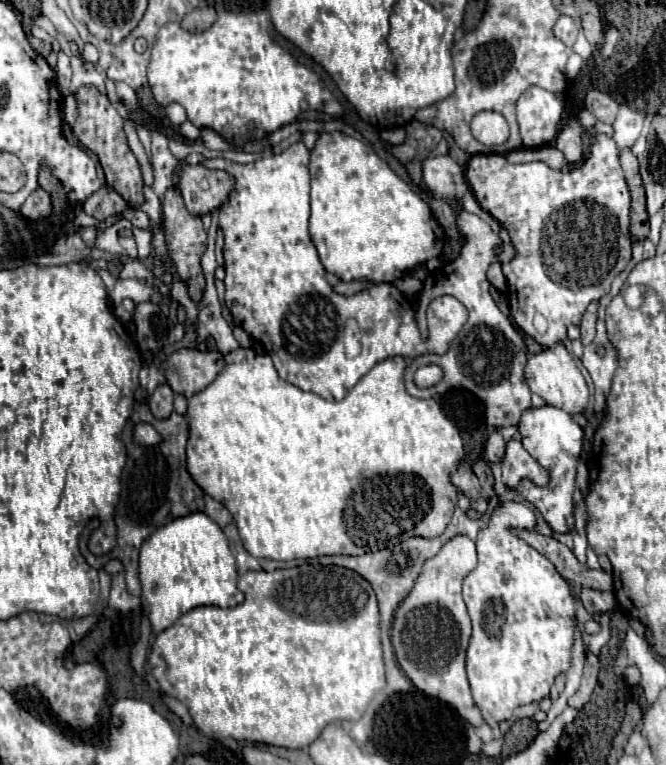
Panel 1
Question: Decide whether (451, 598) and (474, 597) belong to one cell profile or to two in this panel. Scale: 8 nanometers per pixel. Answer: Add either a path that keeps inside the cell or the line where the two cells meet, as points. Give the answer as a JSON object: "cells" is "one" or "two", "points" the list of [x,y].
{"cells":"two","points":[[476,542],[478,553],[477,566],[463,579],[462,584],[462,596],[472,623],[471,638],[469,639],[466,652],[466,674],[468,677]]}

